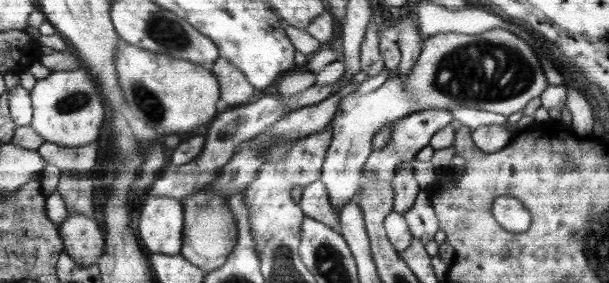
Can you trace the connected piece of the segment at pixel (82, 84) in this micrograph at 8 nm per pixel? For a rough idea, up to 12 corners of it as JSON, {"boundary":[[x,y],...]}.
{"boundary":[[84,67],[32,86],[30,126],[45,141],[97,141],[105,119]]}

